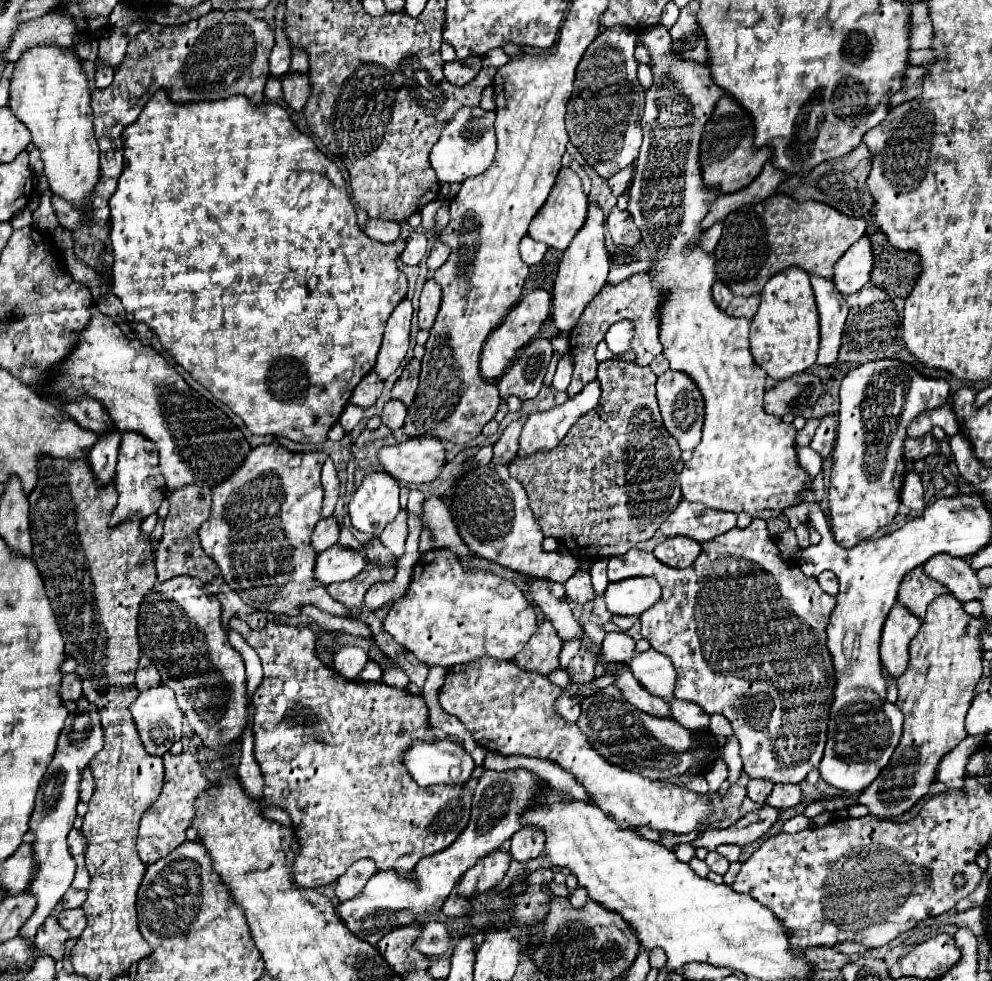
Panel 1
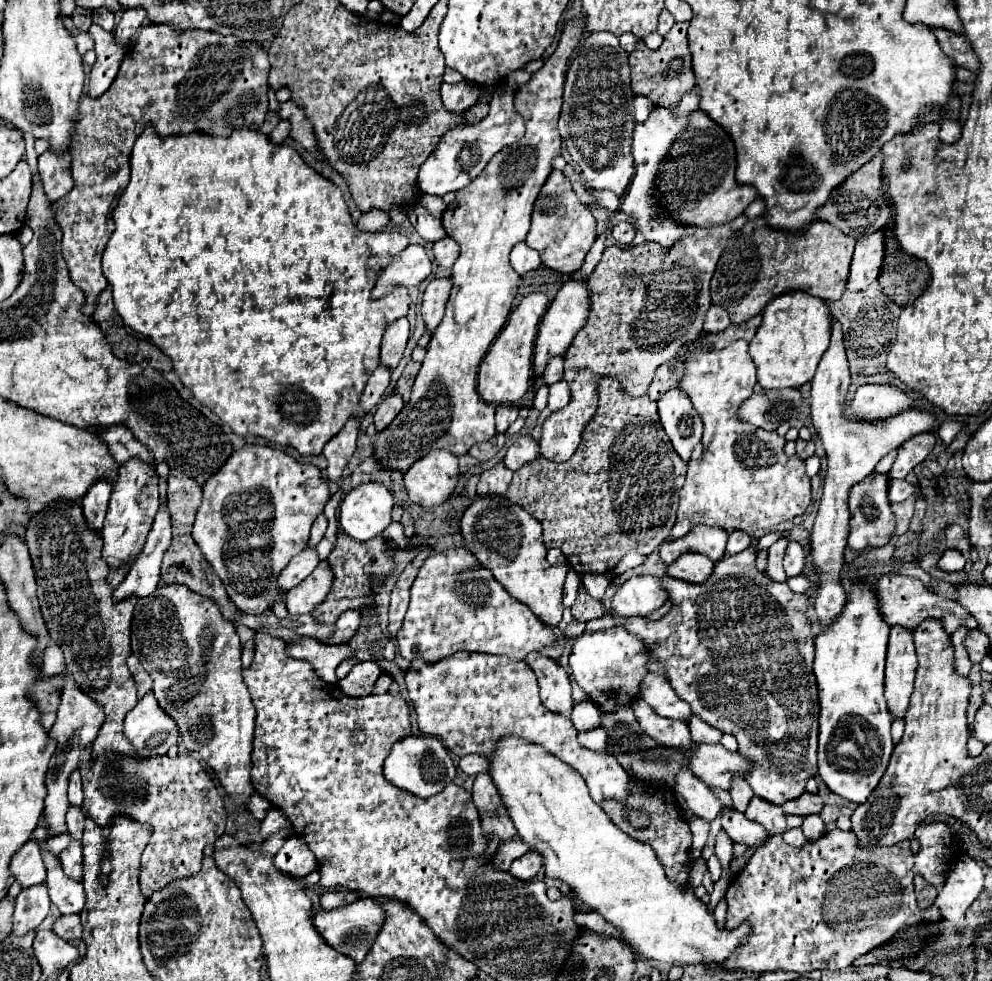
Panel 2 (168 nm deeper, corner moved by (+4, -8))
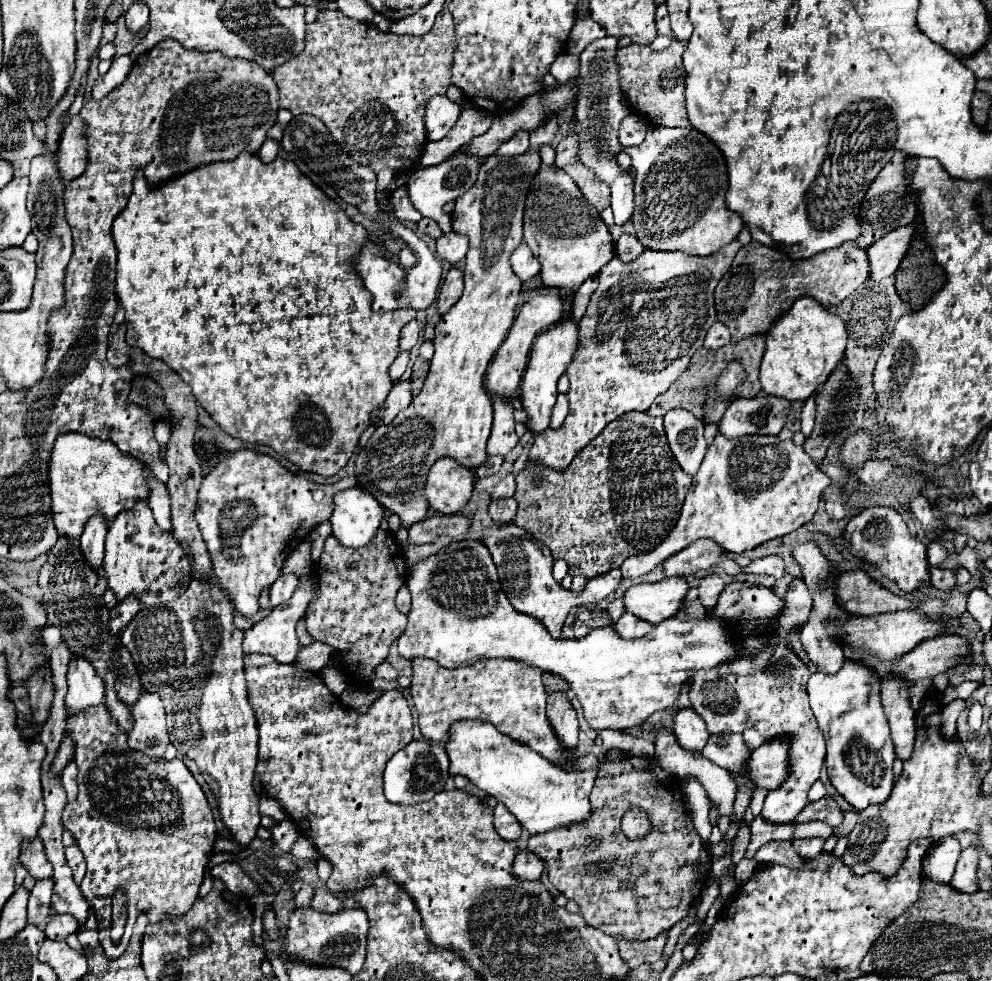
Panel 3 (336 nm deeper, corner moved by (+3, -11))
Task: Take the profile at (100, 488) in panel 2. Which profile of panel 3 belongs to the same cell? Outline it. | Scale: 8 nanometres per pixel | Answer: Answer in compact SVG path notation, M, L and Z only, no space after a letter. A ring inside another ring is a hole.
M94 515L82 533L82 553L86 555L86 563L94 569L102 567L104 561L104 537L106 537L108 523L102 519L102 515Z

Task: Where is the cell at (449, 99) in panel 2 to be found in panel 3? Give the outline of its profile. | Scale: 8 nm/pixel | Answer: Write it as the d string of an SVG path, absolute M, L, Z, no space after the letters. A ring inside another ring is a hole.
M440 95L432 97L430 103L426 105L426 115L424 115L428 141L444 139L448 131L454 127L460 111L462 111L460 105L452 103L448 97L440 97Z

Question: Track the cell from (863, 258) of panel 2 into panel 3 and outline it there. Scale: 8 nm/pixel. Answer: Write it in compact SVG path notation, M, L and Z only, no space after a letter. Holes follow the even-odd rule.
M916 225L894 229L866 249L872 267L872 275L870 275L872 281L880 281L898 271L902 259L906 257L906 251L910 249L910 241L914 233L916 233Z

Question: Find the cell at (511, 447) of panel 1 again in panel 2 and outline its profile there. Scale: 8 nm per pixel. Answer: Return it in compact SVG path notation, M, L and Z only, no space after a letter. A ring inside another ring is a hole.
M503 462L495 464L493 468L489 468L487 472L481 474L477 494L479 496L483 496L483 494L501 494L503 496L509 482L511 482L511 476L513 476L513 470L505 468Z

